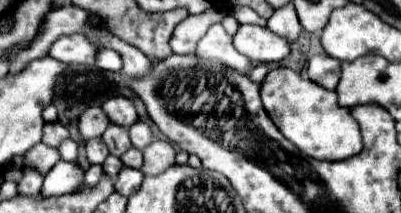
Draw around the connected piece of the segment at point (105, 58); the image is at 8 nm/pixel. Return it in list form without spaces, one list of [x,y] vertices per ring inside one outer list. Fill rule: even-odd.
[[[101,48],[99,50],[99,54],[97,54],[97,68],[117,72],[117,70],[121,70],[121,66],[123,66],[121,56],[115,50],[109,50],[109,48]]]

